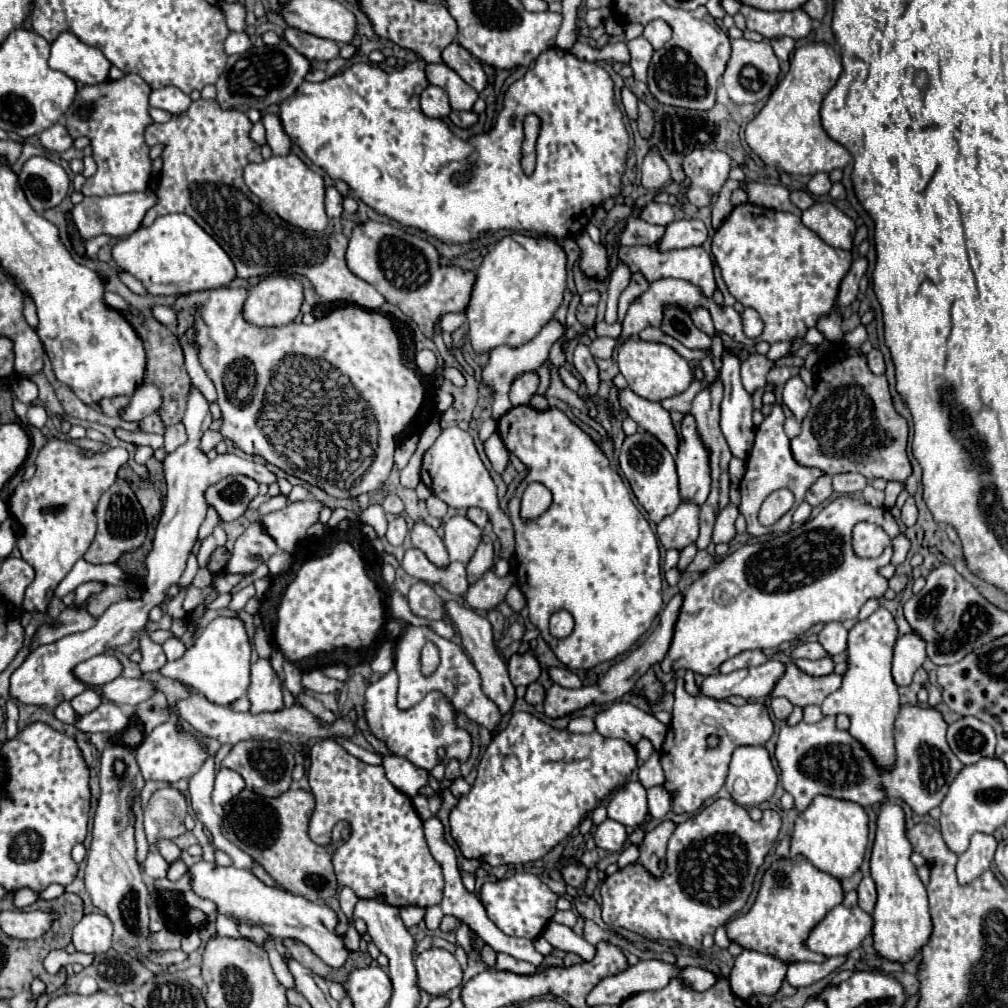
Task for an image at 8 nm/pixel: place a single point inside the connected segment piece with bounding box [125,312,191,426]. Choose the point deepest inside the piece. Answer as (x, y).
(165, 367)

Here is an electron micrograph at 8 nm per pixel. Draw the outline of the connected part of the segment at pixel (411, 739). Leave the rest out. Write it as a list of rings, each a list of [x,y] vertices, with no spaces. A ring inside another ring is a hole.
[[[396,671],[377,678],[373,684],[369,684],[365,692],[365,720],[371,730],[371,734],[385,742],[389,752],[407,758],[417,768],[423,768],[431,772],[431,768],[439,762],[449,764],[451,760],[465,762],[471,756],[471,736],[467,730],[459,728],[455,724],[455,710],[451,700],[445,698],[443,692],[429,692],[417,706],[411,710],[397,710],[396,699],[398,690],[398,675]],[[439,748],[445,748],[445,756],[441,758],[437,754]]]

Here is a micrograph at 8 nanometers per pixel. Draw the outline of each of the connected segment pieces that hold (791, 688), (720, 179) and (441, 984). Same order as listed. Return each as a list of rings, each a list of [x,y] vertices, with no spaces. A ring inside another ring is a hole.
[[[785,662],[785,672],[781,680],[777,680],[775,688],[771,690],[771,696],[783,696],[791,704],[797,706],[809,706],[809,704],[821,704],[831,692],[835,692],[841,686],[841,676],[829,674],[829,676],[809,676],[801,672],[795,662]]]
[[[693,150],[683,160],[683,172],[691,180],[691,188],[687,190],[687,200],[701,208],[709,206],[711,196],[721,190],[725,180],[729,178],[731,158],[719,150]]]
[[[427,948],[415,958],[419,988],[431,996],[443,996],[449,990],[461,986],[463,970],[455,956],[441,948]]]

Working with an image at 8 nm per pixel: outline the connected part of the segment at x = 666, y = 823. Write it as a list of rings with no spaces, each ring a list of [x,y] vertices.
[[[661,820],[653,830],[649,830],[639,844],[639,858],[637,864],[641,864],[653,878],[661,878],[661,874],[667,868],[667,842],[673,834],[675,824],[671,820]]]

